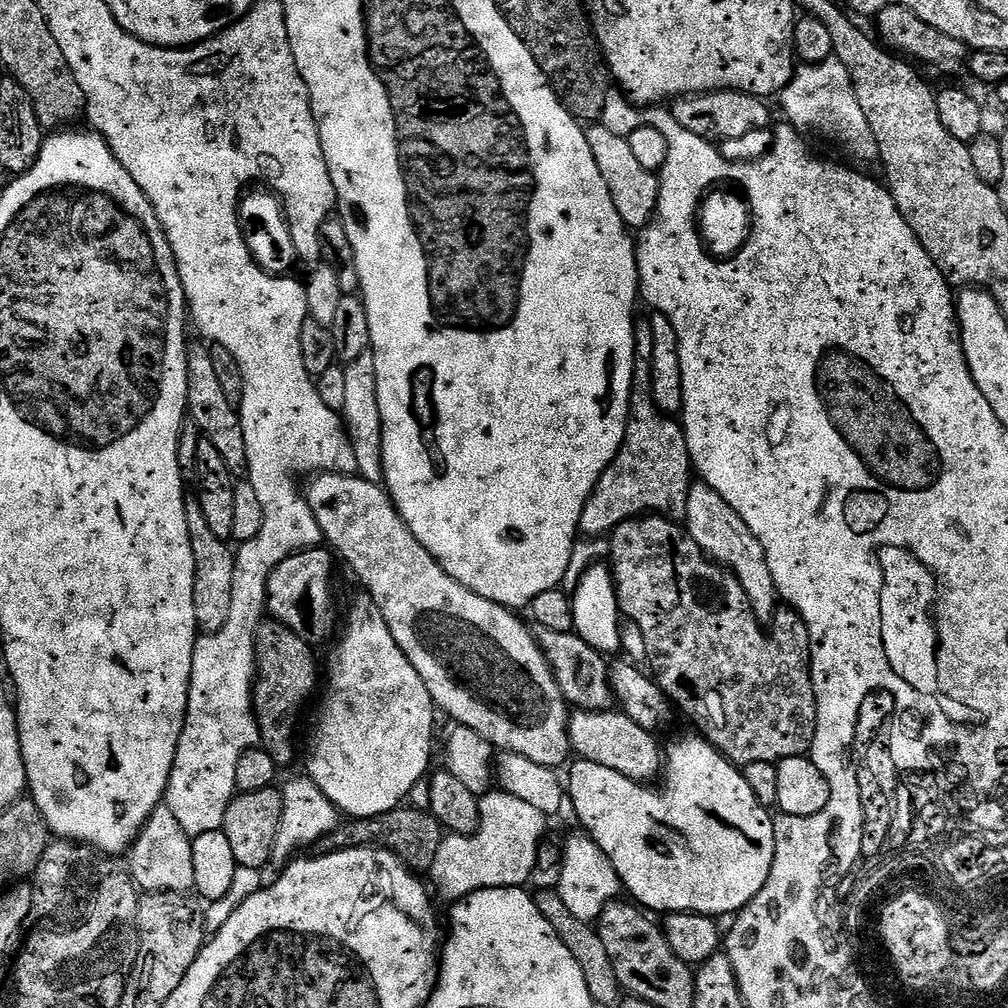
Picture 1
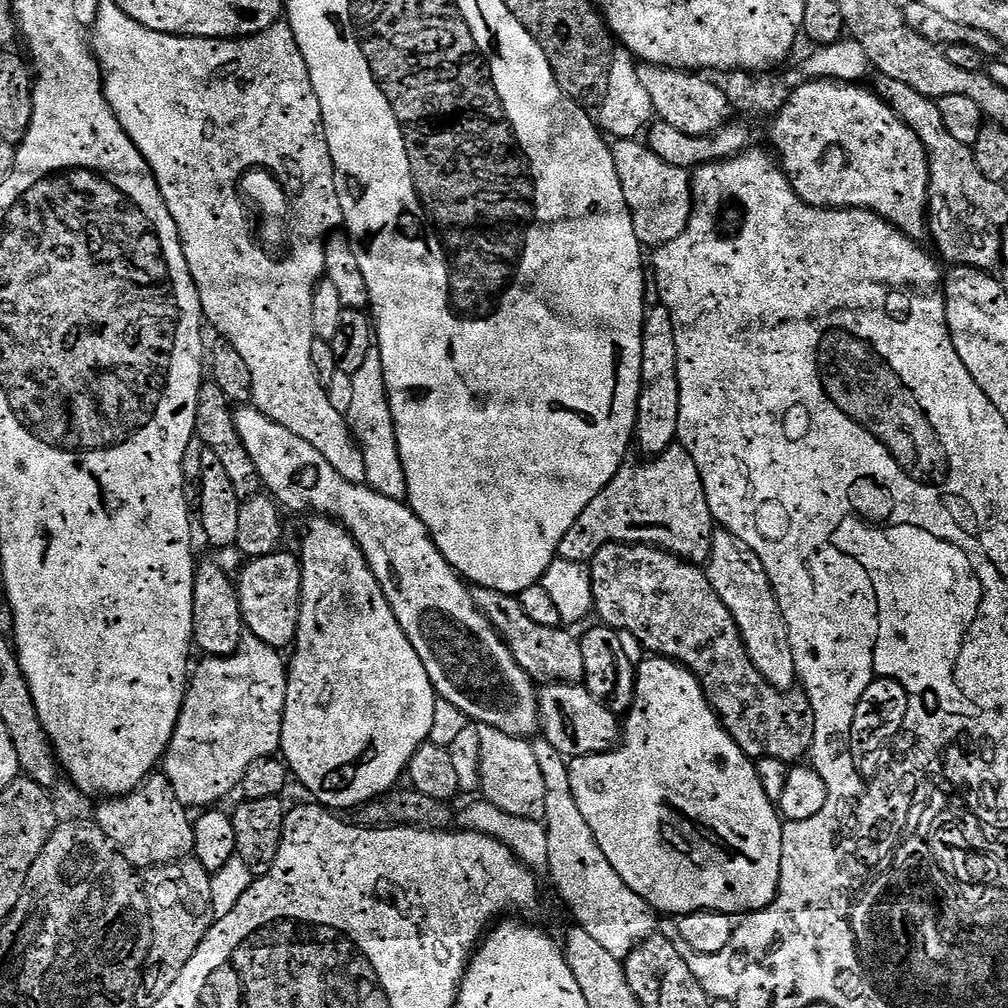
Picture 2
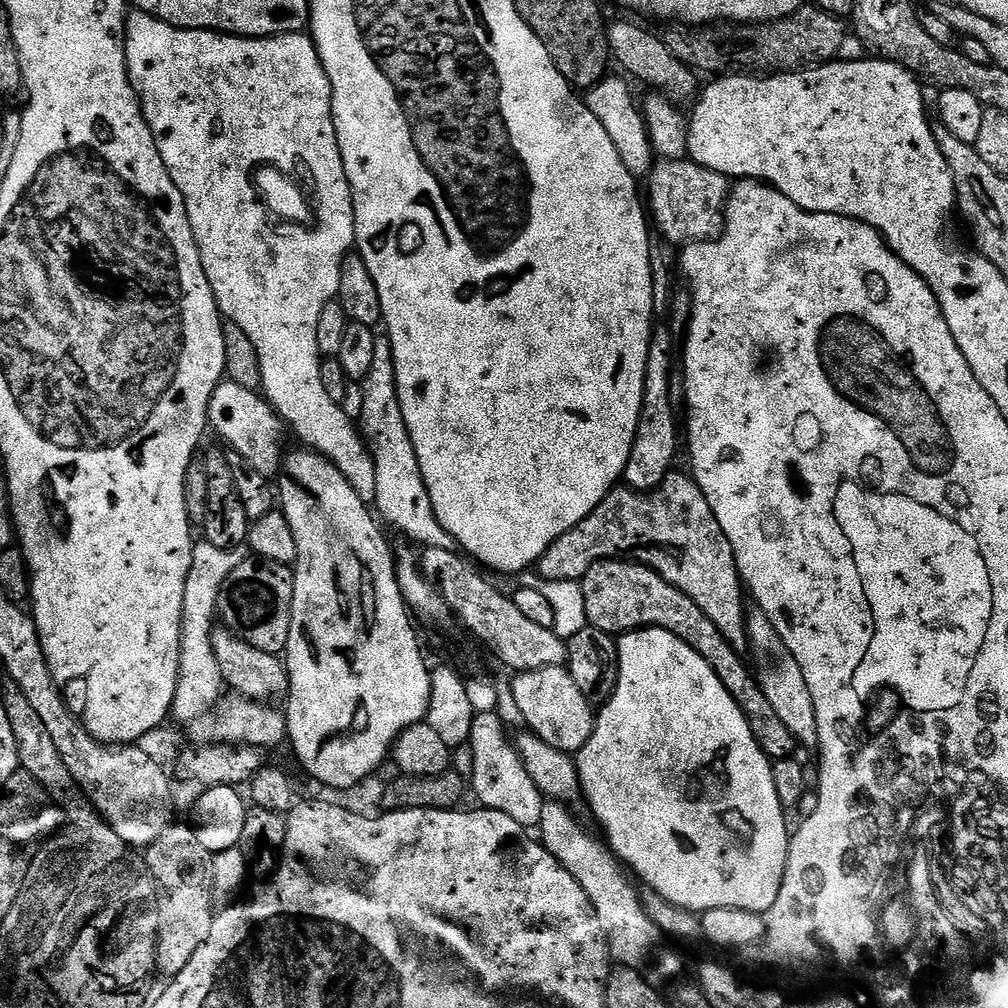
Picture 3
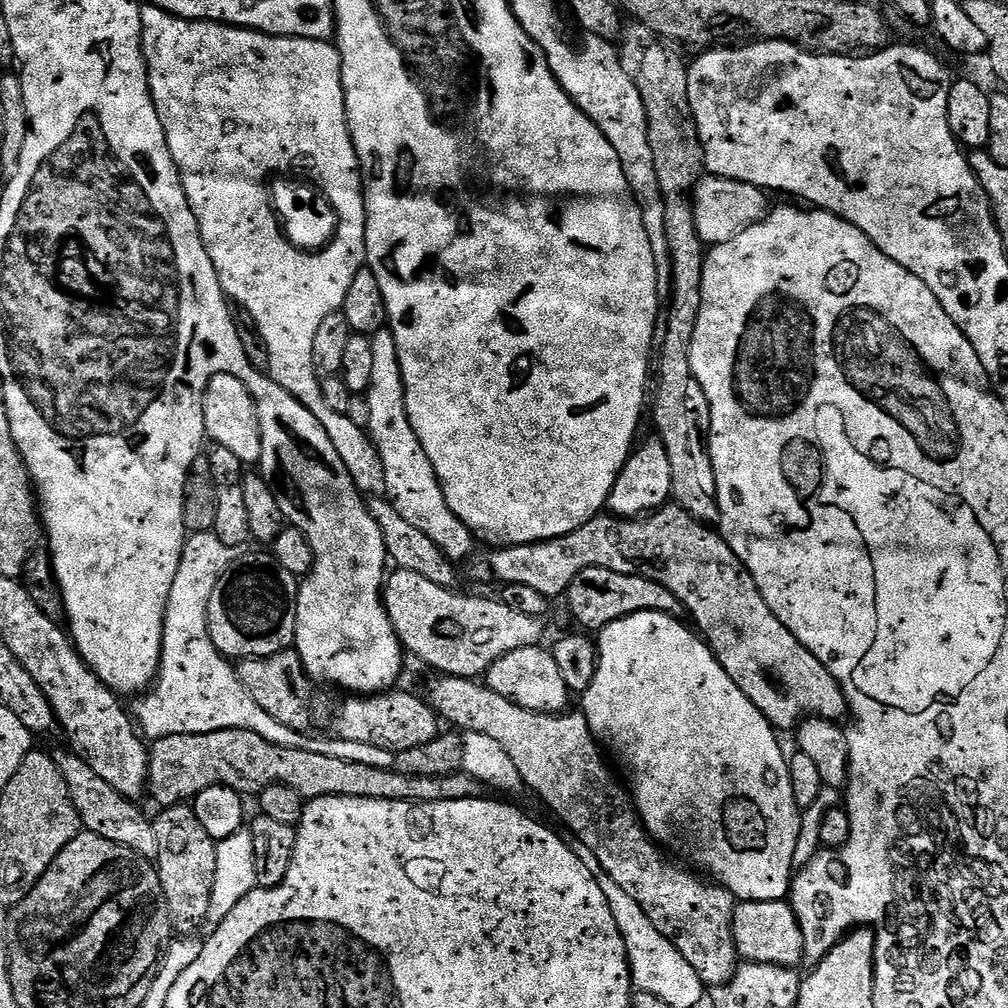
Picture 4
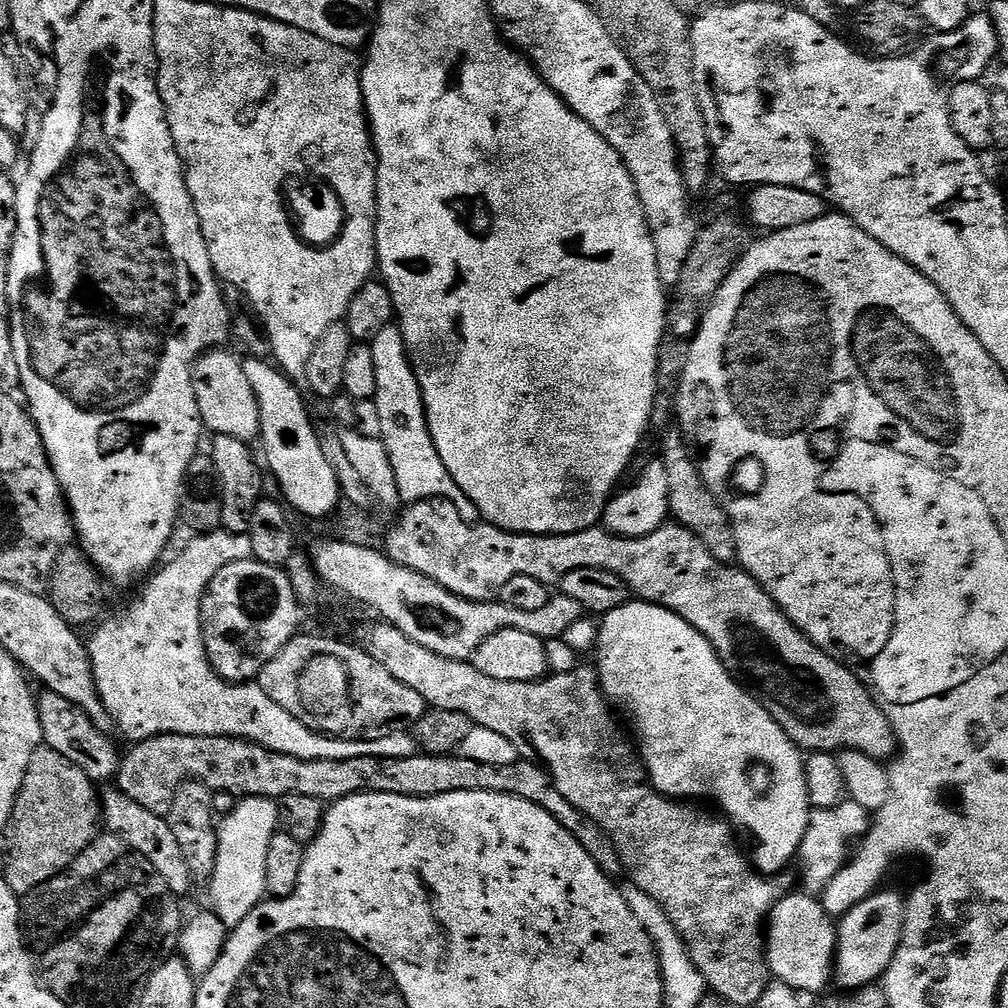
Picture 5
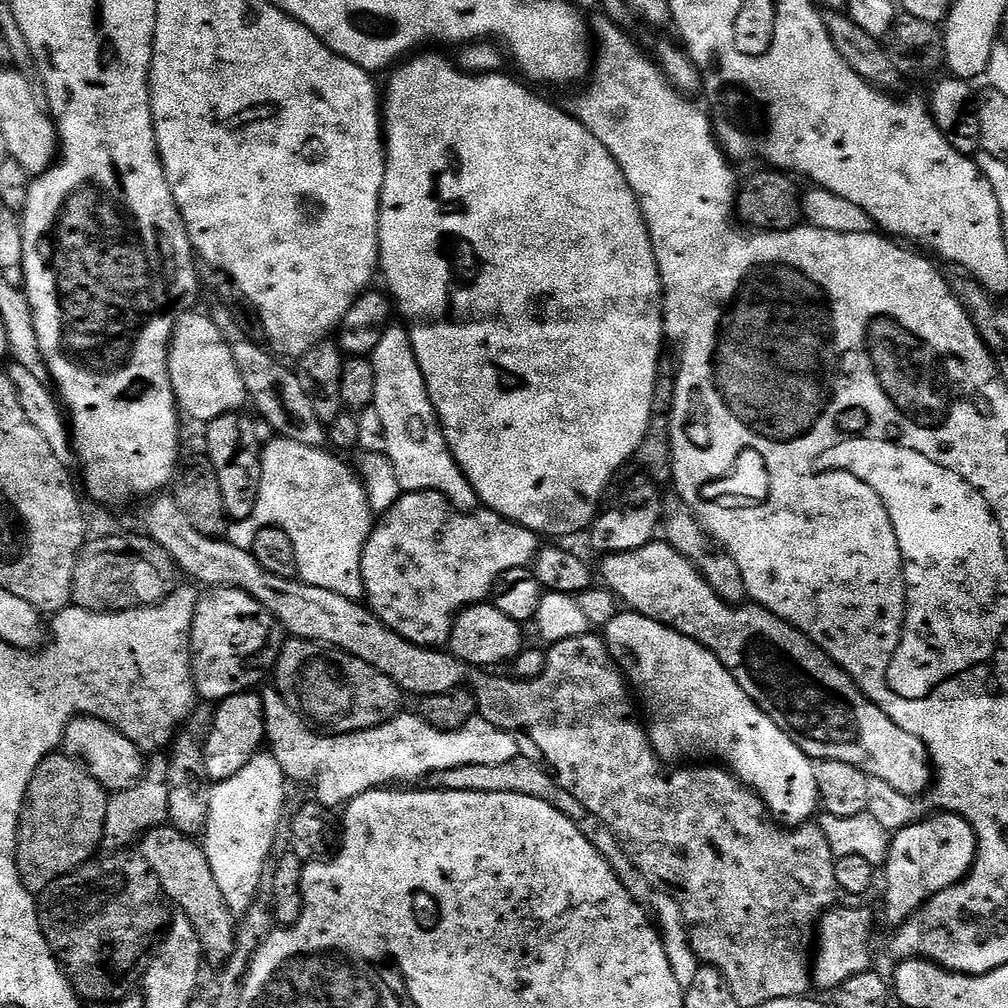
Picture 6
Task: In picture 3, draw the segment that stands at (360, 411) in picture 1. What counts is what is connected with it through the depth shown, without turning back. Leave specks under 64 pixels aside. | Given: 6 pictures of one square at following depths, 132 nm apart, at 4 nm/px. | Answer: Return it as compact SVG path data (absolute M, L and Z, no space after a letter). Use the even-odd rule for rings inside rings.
M377 335L374 342L374 362L370 362L370 370L365 374L362 383L362 436L376 467L374 508L379 519L385 525L393 524L400 531L406 532L424 548L457 551L456 539L443 528L434 514L434 506L428 497L424 479L420 477L420 467L416 465L416 451L408 439L408 431L404 428L404 420L400 416L392 344L387 335Z

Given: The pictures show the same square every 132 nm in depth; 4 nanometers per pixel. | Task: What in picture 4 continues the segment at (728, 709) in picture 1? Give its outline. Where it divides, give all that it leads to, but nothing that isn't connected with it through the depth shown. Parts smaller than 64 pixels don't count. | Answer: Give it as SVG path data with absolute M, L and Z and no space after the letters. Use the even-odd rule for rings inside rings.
M591 568L582 570L578 578L568 587L566 601L572 616L581 624L581 629L599 630L605 628L610 622L620 620L623 616L638 614L639 612L667 612L676 614L681 611L680 600L666 590L658 582L645 576L635 576L625 572L615 572L609 568Z

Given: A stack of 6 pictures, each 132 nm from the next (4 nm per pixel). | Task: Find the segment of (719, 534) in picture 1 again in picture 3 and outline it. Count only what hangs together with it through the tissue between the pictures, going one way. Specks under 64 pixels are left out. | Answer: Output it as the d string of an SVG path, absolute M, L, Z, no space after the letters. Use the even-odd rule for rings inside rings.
M751 609L745 617L745 628L748 634L749 647L768 658L773 668L766 668L760 673L758 683L766 700L774 709L774 714L785 723L786 728L802 747L815 749L819 745L819 717L814 714L813 694L806 684L802 670L792 655L788 654L781 642L780 635L763 611Z

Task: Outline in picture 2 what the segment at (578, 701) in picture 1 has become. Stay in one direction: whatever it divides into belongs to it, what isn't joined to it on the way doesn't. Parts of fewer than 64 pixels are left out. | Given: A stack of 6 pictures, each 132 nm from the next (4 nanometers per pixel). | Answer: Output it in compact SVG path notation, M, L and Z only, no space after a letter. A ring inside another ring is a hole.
M473 587L471 593L476 609L493 624L496 632L506 642L510 654L514 654L518 666L522 666L522 670L526 670L532 680L554 684L580 684L583 681L582 646L575 635L572 637L568 633L571 631L567 627L538 626L538 622L526 618L519 599L507 596L505 592Z

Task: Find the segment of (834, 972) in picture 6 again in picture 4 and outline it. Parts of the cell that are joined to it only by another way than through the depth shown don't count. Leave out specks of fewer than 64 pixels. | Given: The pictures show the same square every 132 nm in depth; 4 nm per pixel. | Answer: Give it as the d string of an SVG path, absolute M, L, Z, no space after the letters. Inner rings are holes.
M787 899L758 902L745 900L737 903L732 915L732 937L736 943L736 955L741 961L753 964L776 964L780 968L797 967L796 963L804 960L804 939L798 918L794 914L791 903Z

